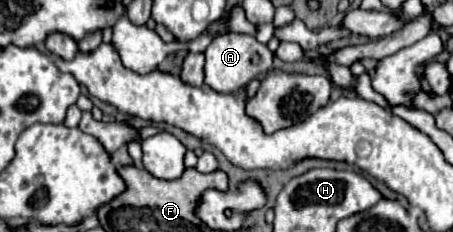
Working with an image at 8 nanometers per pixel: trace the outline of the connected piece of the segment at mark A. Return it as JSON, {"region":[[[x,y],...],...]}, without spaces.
{"region":[[[230,32],[226,36],[218,36],[206,48],[206,84],[222,94],[238,92],[250,80],[266,74],[272,68],[274,54],[268,50],[266,44],[260,44],[254,36]]]}

